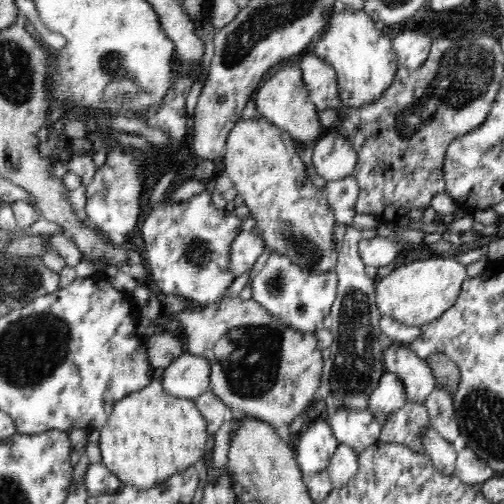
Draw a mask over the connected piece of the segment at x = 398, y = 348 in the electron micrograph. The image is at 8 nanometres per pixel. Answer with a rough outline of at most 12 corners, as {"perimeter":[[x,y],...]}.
{"perimeter":[[394,342],[385,371],[398,375],[408,401],[424,403],[436,389],[425,359]]}

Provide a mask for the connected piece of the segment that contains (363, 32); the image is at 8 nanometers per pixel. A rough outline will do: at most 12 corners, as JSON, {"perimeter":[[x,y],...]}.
{"perimeter":[[334,6],[313,51],[339,100],[380,98],[398,70],[365,9]]}

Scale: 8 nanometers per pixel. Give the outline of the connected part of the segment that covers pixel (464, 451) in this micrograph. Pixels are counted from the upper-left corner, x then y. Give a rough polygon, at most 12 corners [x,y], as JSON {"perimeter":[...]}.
{"perimeter":[[466,445],[457,452],[454,475],[479,487],[494,470]]}

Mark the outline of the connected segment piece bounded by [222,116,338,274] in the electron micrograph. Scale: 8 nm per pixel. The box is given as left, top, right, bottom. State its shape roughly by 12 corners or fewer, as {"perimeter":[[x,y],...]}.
{"perimeter":[[236,121],[222,162],[266,248],[336,271],[335,211],[297,141]]}

